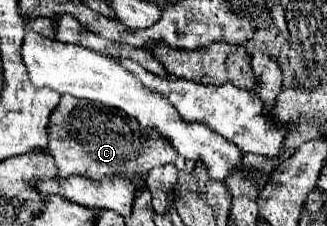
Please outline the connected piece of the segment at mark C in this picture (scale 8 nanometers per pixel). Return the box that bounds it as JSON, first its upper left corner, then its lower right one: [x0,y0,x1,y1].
[47,96,195,180]

